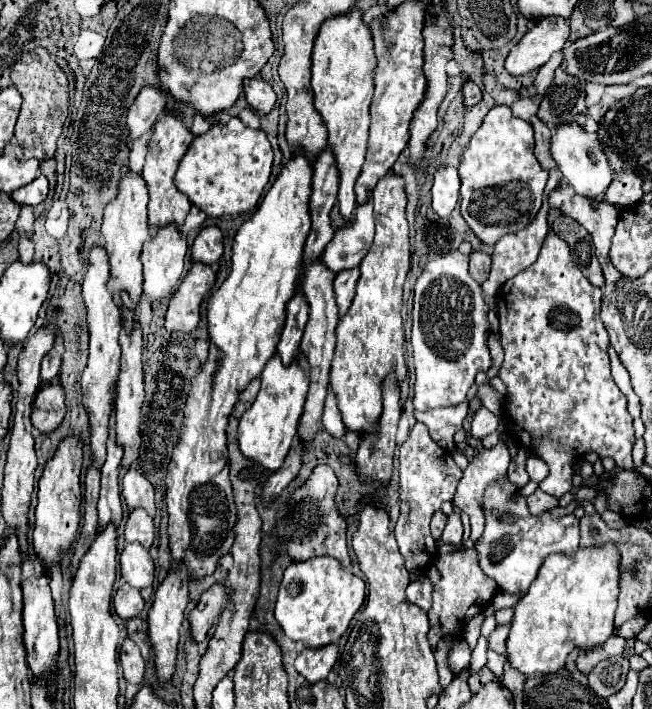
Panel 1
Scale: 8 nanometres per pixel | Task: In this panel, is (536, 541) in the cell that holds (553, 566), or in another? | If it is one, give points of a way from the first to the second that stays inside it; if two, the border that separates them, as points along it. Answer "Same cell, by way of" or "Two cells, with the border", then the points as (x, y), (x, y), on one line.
Two cells, with the border (520, 598), (526, 594), (530, 585), (538, 576), (546, 557), (554, 553), (570, 556), (576, 553), (579, 546)

